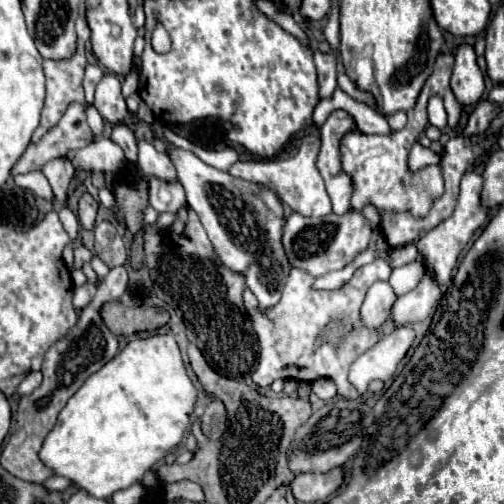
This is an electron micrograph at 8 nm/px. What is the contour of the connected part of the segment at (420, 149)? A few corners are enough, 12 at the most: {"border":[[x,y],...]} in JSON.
{"border":[[419,142],[409,152],[409,170],[439,164],[439,154]]}

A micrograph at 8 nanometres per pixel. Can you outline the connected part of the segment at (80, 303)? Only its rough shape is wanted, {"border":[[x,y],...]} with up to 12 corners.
{"border":[[93,284],[77,286],[73,290],[73,306],[77,310],[93,300]]}

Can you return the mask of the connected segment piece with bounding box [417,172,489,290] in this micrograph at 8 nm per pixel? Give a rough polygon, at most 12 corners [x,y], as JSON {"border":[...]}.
{"border":[[467,172],[451,218],[423,234],[441,290],[451,286],[459,254],[489,218],[483,176]]}

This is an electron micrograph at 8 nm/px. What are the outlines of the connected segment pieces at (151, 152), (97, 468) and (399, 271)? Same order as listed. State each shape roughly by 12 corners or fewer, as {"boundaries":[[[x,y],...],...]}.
{"boundaries":[[[139,140],[137,164],[147,176],[177,180],[171,160],[151,142]],[[173,336],[133,340],[67,400],[39,458],[93,498],[191,426]],[[419,262],[393,268],[389,284],[407,294],[419,284],[425,268]]]}

